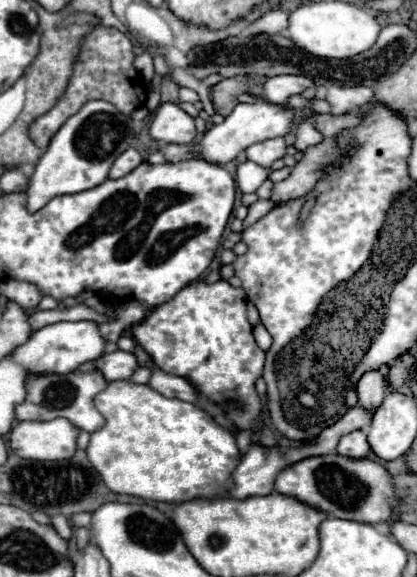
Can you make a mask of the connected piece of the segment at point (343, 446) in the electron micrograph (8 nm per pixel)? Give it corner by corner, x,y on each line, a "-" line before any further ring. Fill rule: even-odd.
354,430
346,436
342,436
342,440
338,442
336,452
342,456
350,456
350,458
364,458
370,450
370,444
366,440
366,432
364,430

